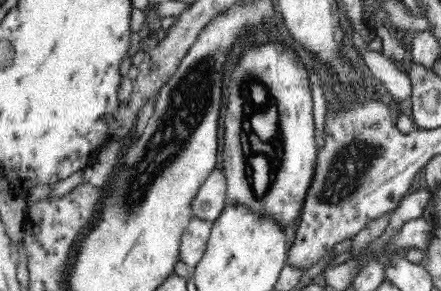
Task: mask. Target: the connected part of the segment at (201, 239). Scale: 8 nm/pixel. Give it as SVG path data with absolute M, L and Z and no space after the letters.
M191 219L181 237L180 260L193 269L205 254L208 239L213 227L212 221Z

